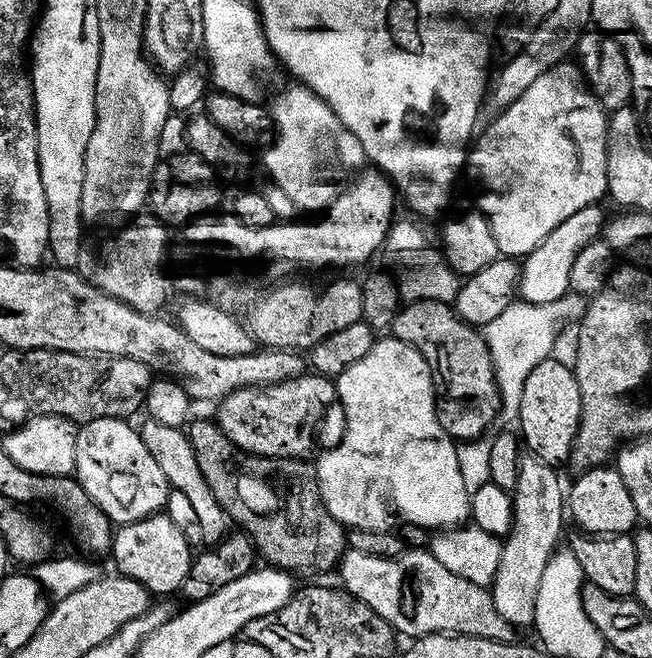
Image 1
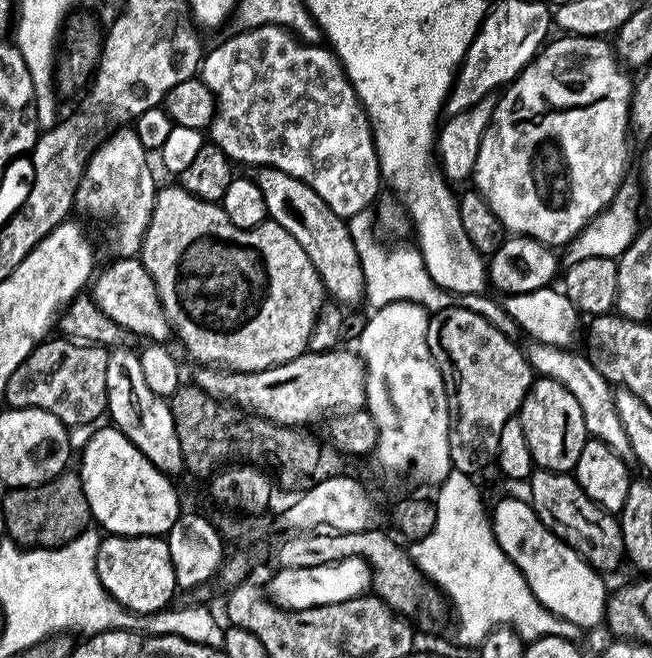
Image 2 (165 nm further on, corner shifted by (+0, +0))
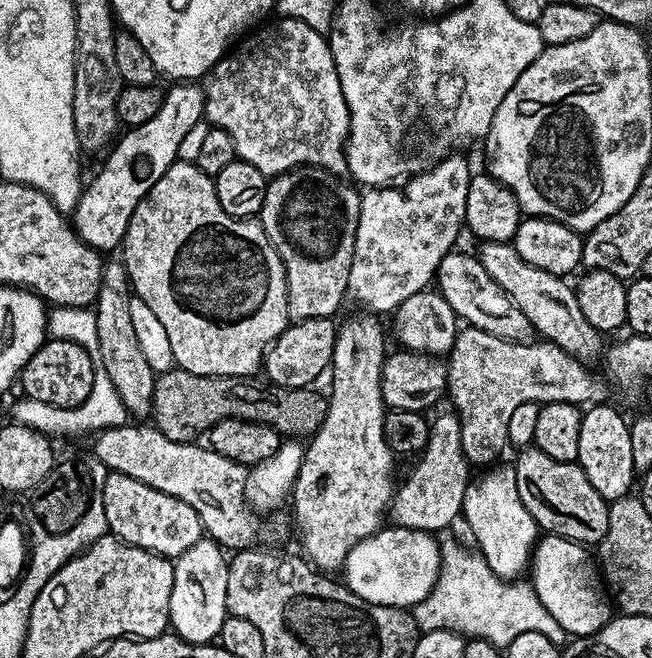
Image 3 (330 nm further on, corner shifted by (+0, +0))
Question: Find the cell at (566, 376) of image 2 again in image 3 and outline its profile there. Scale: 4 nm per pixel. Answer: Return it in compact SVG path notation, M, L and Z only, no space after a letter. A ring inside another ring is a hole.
M460 251L448 252L438 266L435 283L438 285L440 295L446 298L446 302L450 302L457 317L465 325L478 330L486 330L486 334L494 334L503 340L527 341L528 332L533 331L533 326L526 318L526 314L522 314L518 306L514 306L506 290L502 290L502 286L498 286L494 278L490 278L490 274L475 255L467 256L466 253Z

